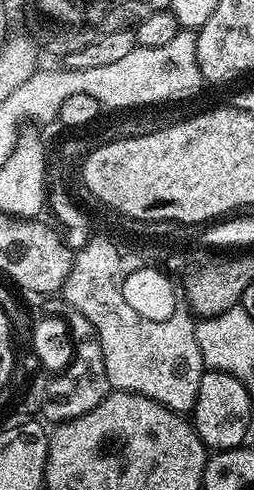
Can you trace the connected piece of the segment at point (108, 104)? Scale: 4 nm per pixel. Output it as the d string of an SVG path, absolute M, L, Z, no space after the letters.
M179 33L165 45L138 45L118 61L100 67L81 69L81 77L85 77L81 85L85 85L85 89L77 89L77 92L95 97L108 110L135 107L139 104L153 105L167 100L175 103L179 101L181 91L189 91L189 88L197 84L198 73L196 52L191 49L185 51L184 34Z

